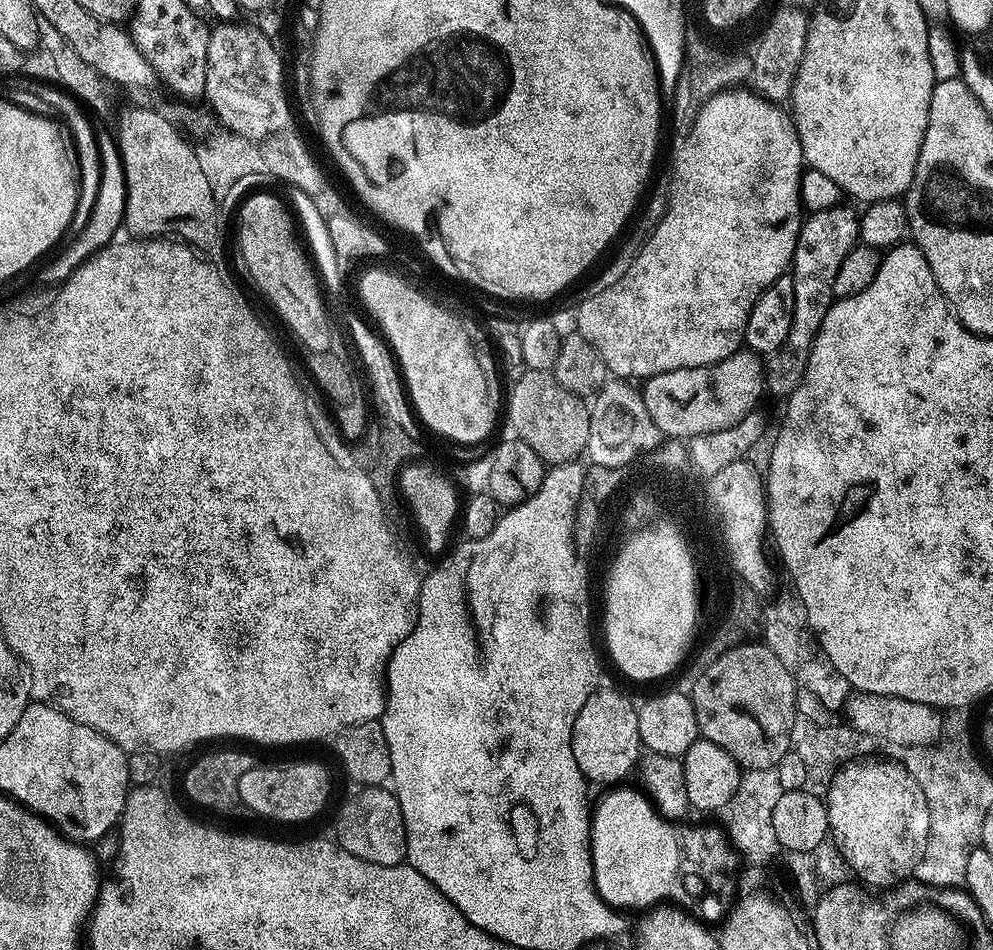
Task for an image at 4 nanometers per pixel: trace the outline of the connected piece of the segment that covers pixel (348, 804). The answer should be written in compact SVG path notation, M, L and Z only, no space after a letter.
M368 786L357 792L360 793L353 800L346 801L336 816L337 834L335 835L338 837L340 847L378 866L405 863L408 858L406 826L402 818L402 806L395 791L384 786Z

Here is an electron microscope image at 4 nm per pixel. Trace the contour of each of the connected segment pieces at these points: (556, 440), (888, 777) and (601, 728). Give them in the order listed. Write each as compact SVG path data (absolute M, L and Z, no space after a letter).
M527 371L522 378L518 378L511 385L512 393L508 396L508 420L512 423L512 428L517 437L525 440L538 454L540 459L549 465L566 464L577 459L576 456L587 449L587 439L590 437L589 405L581 397L574 395L570 390L566 390L557 382L552 372L530 372Z
M894 758L852 764L840 772L829 796L828 831L861 885L892 888L911 877L924 861L930 838L930 806L926 806L920 783Z
M601 687L593 692L592 697L578 710L574 730L572 731L572 749L574 762L582 770L585 780L604 786L616 786L641 763L642 745L638 734L638 708L631 704L620 692L612 688Z

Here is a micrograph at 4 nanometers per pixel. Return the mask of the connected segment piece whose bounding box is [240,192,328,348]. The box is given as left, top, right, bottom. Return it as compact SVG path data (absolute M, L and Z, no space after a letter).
M256 192L240 208L240 256L248 267L260 292L276 307L276 312L288 323L297 341L307 341L312 347L328 345L328 332L317 300L315 284L303 257L295 249L292 240L298 234L298 224L290 211L276 196L268 192Z

